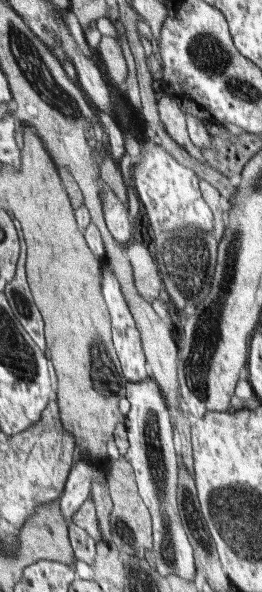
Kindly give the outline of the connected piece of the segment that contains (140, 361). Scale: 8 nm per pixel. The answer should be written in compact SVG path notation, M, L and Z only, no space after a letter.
M107 266L103 270L103 289L106 304L110 307L110 320L113 324L113 342L123 374L131 383L149 377L149 364L142 347L141 332L137 328L134 314L126 302L125 294L117 276Z

